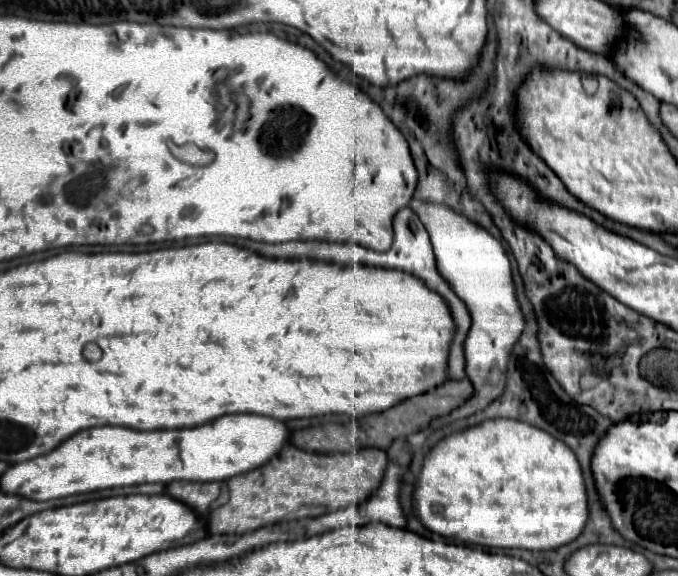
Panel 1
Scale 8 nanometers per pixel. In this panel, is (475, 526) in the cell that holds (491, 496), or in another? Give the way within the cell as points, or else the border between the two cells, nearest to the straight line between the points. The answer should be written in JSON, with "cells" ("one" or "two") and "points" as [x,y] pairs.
{"cells":"one","points":[[483,510]]}

